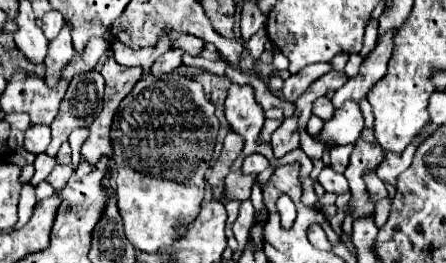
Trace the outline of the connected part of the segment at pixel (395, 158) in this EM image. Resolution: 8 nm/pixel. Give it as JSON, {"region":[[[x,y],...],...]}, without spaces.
{"region":[[[415,140],[409,145],[407,145],[407,149],[401,153],[401,155],[397,155],[397,153],[383,153],[383,161],[379,163],[379,167],[377,167],[377,175],[383,179],[383,181],[389,181],[389,183],[393,183],[395,185],[395,179],[397,179],[397,175],[399,173],[403,173],[409,165],[411,165],[411,159],[413,159],[415,154],[415,149],[421,145],[422,140]]]}

